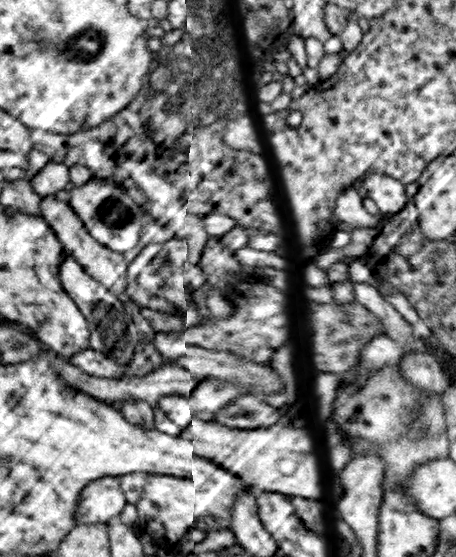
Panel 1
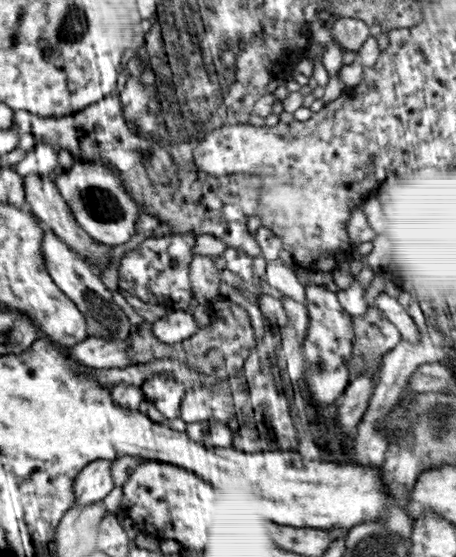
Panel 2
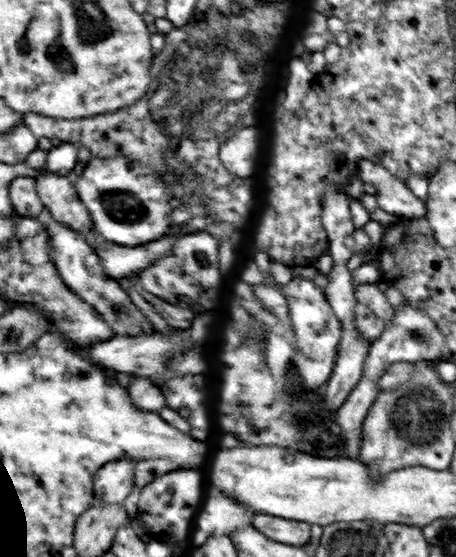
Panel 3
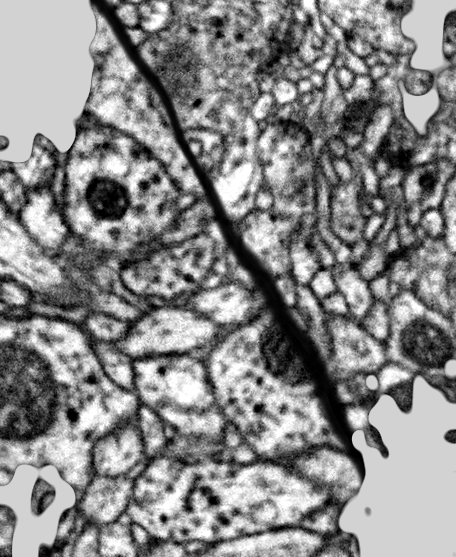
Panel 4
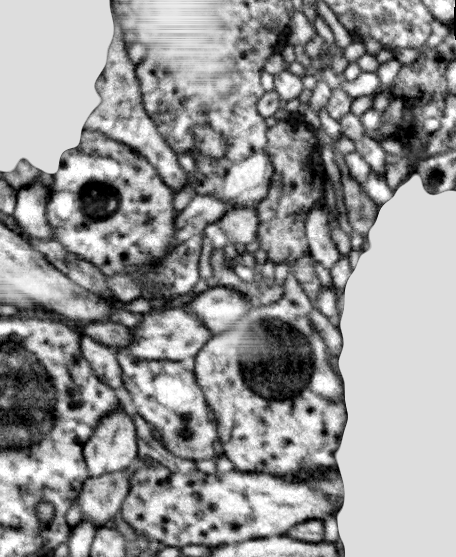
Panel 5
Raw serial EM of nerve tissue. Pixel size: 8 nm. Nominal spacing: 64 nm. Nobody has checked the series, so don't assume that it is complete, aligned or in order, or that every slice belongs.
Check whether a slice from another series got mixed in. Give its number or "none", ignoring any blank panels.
none

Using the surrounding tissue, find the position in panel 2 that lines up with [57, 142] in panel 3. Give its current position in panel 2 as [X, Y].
[39, 135]

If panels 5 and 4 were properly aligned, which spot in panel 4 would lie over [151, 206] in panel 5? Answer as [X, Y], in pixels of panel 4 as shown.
[159, 201]

